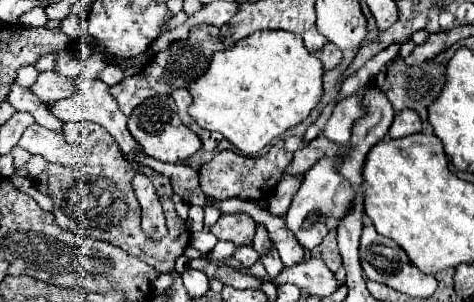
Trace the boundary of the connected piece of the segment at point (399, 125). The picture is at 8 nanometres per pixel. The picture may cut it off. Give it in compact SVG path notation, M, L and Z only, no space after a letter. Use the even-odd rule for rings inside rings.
M403 109L401 113L395 115L395 121L389 129L389 137L397 139L397 137L407 137L413 133L421 131L421 119L417 117L417 113L413 113L411 109Z

